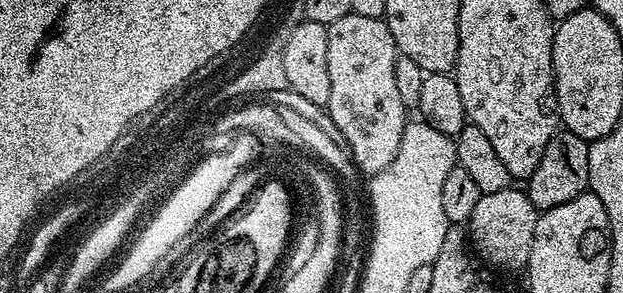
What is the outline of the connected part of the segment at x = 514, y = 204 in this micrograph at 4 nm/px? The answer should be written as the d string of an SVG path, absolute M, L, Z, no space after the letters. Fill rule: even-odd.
M510 186L498 192L480 195L473 216L467 223L467 232L472 245L477 246L485 259L503 268L521 270L526 267L532 250L533 232L539 215L526 191Z

